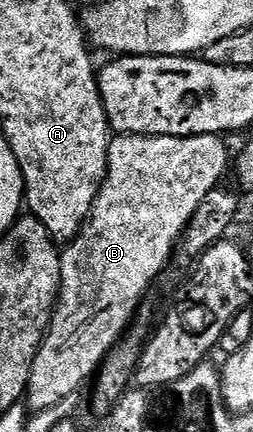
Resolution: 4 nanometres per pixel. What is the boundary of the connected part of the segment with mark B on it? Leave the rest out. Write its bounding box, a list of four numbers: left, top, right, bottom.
[25,134,229,412]

